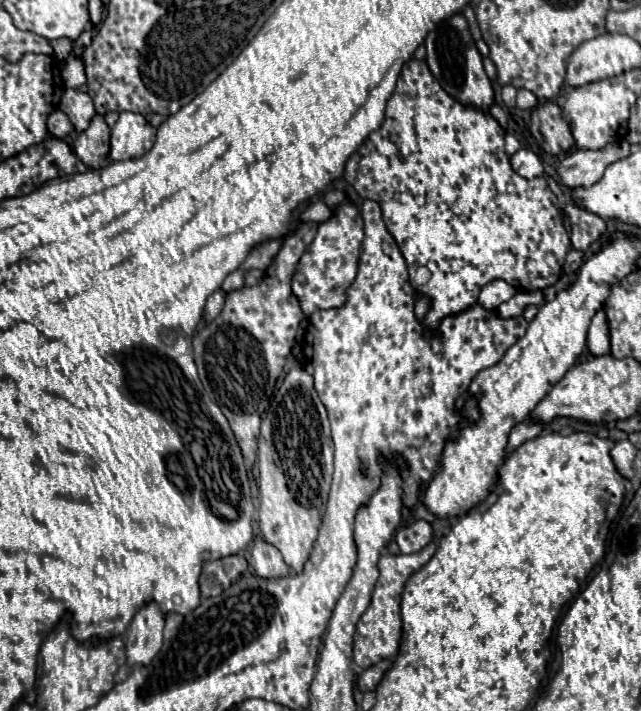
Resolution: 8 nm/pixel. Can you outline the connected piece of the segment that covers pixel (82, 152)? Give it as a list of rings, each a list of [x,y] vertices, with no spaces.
[[[96,115],[86,131],[82,131],[74,143],[78,159],[90,169],[102,169],[110,163],[110,129],[100,115]]]

